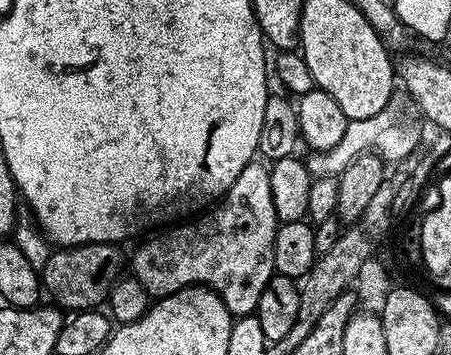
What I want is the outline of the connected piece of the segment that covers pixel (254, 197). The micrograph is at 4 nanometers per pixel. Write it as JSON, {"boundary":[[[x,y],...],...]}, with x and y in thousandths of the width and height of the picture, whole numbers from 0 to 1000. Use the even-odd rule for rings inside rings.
{"boundary":[[[563,445],[534,482],[530,501],[521,501],[508,538],[488,555],[461,594],[417,625],[395,628],[390,637],[348,659],[359,659],[359,665],[348,665],[341,676],[308,690],[295,732],[290,721],[293,786],[313,800],[333,839],[355,839],[368,831],[370,817],[421,806],[461,806],[490,831],[492,851],[499,854],[503,873],[517,882],[519,893],[550,890],[568,882],[574,839],[583,828],[592,794],[610,772],[605,696],[616,639],[619,623],[610,603],[605,499],[599,465]]]}

